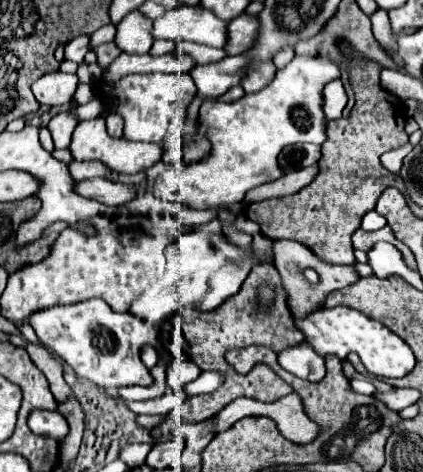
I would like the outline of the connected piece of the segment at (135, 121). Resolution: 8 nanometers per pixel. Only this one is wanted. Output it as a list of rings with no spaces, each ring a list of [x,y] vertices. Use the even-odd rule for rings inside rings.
[[[130,74],[124,76],[118,84],[100,84],[102,96],[118,96],[124,102],[116,108],[116,112],[126,122],[126,140],[132,142],[160,142],[168,130],[170,116],[172,116],[172,104],[176,104],[180,98],[190,102],[196,94],[196,86],[188,74]]]

